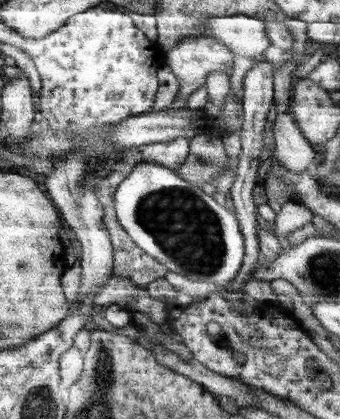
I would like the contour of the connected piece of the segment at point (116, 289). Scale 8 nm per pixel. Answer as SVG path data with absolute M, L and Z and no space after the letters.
M114 272L114 276L110 278L106 290L102 290L100 294L96 294L88 306L106 312L112 304L124 306L128 312L142 312L146 314L152 322L156 324L164 324L164 320L168 318L168 306L160 300L156 300L148 288L140 288L134 286L132 280L128 276L122 276L118 272Z

